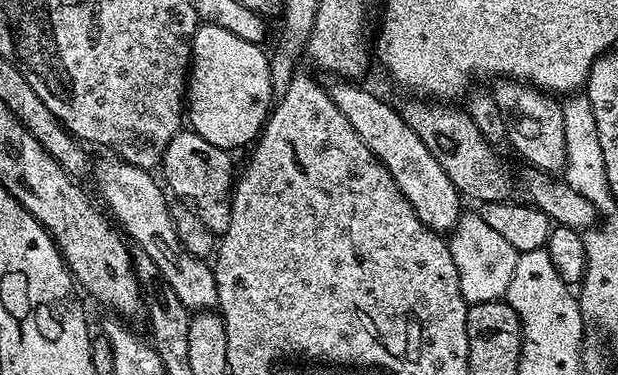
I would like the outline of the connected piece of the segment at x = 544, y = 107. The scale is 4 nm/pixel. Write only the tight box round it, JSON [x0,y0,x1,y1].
[492,78,566,174]

